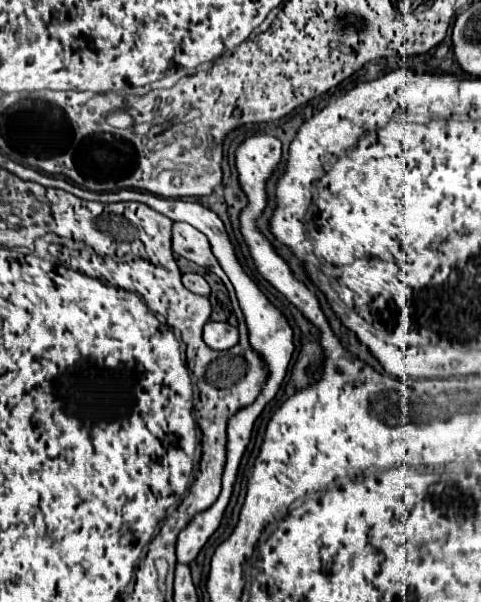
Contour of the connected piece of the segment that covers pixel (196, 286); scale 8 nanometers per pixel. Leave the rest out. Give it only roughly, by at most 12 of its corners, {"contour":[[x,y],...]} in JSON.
{"contour":[[183,274],[187,290],[201,296],[211,294],[201,274]]}

